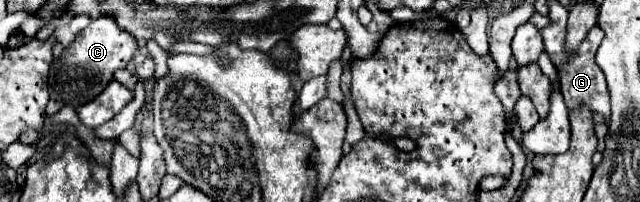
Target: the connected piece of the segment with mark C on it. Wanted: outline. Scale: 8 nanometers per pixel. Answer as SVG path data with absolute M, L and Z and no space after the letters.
M101 16L93 20L85 30L75 36L69 48L65 48L57 58L53 58L49 68L49 104L45 108L45 114L53 116L63 106L79 108L97 98L113 80L115 70L129 64L135 50L137 40L127 30L119 28L111 16Z

